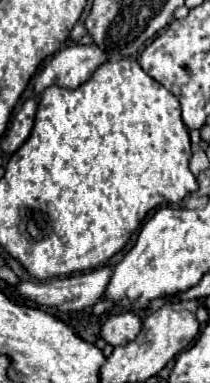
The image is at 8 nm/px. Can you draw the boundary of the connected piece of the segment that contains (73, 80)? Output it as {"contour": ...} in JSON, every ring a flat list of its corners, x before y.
{"contour":[[95,44,89,46,65,46,57,54,53,54,39,74,35,76,35,96,43,94,49,86,61,88,77,88,89,80,93,70,107,60,105,52]]}

